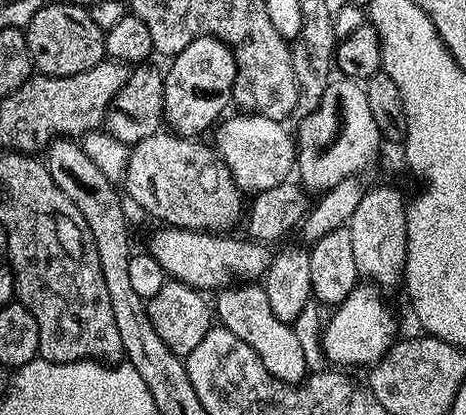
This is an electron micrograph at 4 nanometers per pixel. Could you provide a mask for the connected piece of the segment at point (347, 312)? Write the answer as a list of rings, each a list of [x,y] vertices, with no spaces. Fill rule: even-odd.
[[[361,283],[354,288],[347,299],[343,299],[340,305],[332,310],[333,313],[328,314],[327,320],[324,322],[321,330],[321,351],[326,362],[335,364],[337,367],[345,367],[341,365],[365,365],[364,367],[372,366],[374,363],[381,360],[389,348],[394,343],[397,333],[397,321],[393,318],[391,310],[385,306],[385,301],[377,293],[378,290],[372,284]]]

